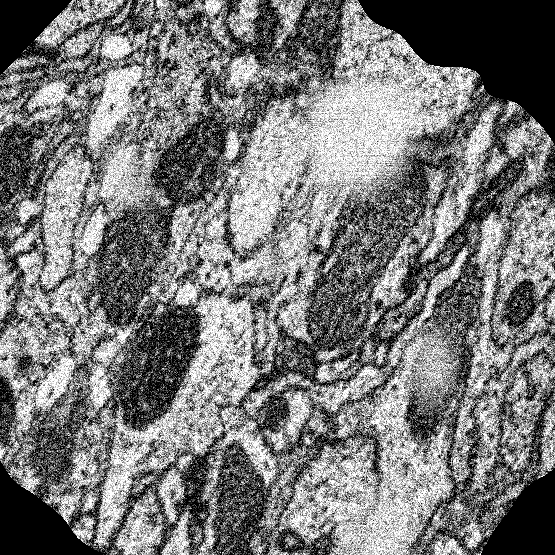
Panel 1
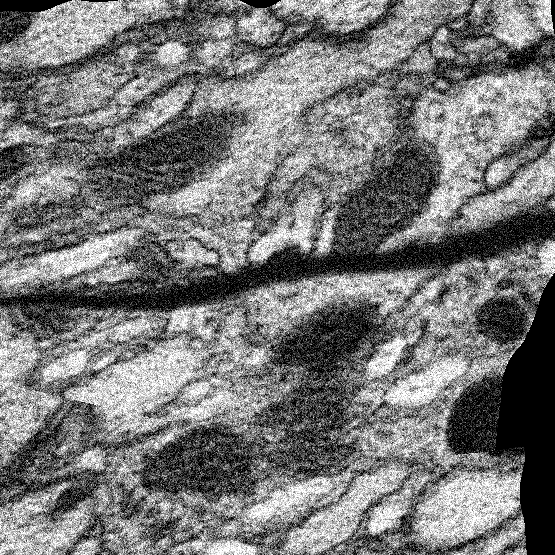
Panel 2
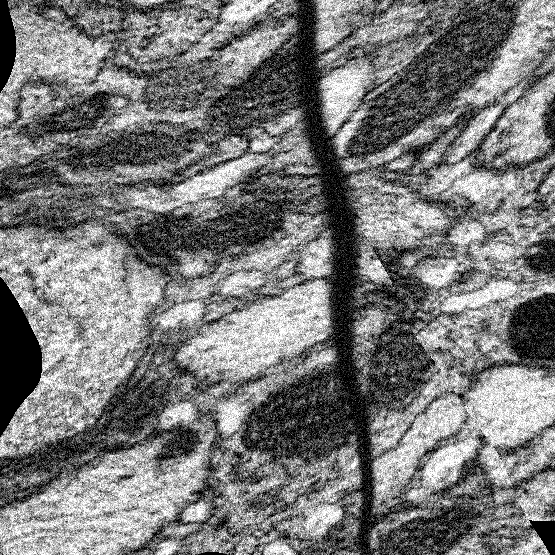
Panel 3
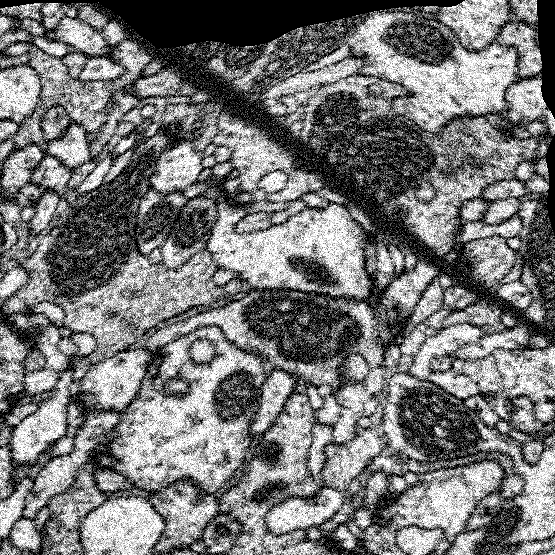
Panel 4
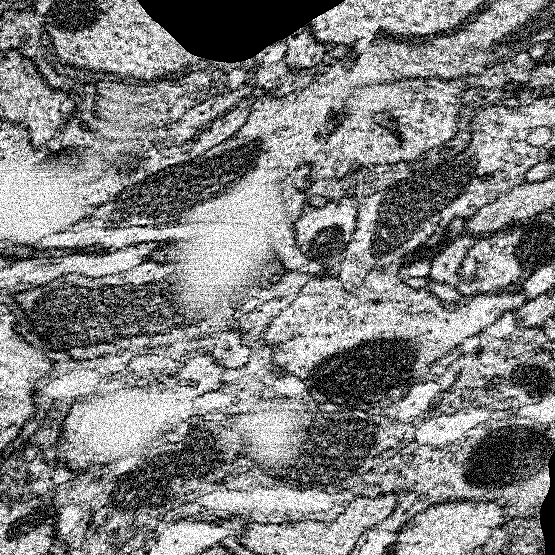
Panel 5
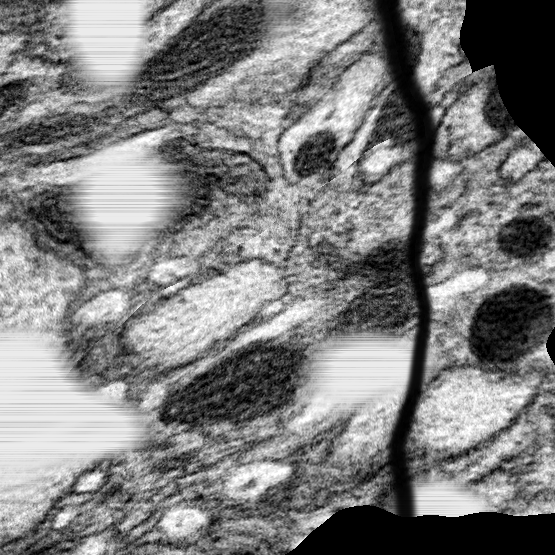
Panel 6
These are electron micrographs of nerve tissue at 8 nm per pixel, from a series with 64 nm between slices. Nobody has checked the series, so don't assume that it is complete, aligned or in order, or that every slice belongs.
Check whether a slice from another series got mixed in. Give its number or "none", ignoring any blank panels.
4

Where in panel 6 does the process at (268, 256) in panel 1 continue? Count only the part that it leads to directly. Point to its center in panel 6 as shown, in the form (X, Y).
(270, 240)

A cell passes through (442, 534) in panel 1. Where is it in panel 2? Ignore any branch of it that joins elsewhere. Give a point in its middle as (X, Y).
(258, 26)

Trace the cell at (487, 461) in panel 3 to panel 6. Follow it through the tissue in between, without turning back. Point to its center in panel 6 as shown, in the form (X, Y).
(462, 406)

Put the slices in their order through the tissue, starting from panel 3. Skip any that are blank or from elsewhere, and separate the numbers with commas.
3, 6, 2, 5, 1

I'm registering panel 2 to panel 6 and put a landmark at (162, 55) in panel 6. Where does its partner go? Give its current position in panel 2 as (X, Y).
(151, 144)

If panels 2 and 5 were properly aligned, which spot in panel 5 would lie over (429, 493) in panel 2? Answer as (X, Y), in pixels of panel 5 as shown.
(418, 520)

